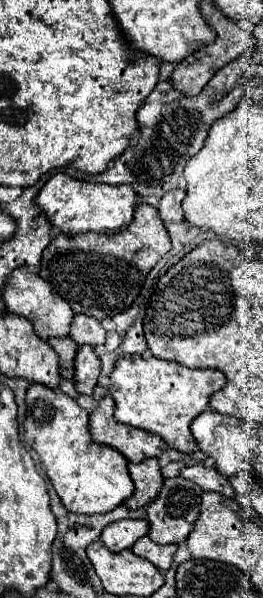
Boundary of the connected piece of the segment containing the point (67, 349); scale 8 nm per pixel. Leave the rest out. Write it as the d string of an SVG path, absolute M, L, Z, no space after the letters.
M63 336L63 338L49 338L47 344L57 352L59 356L59 370L61 370L61 376L65 380L73 380L75 378L75 372L73 372L73 358L77 354L77 344L69 338L69 336Z

